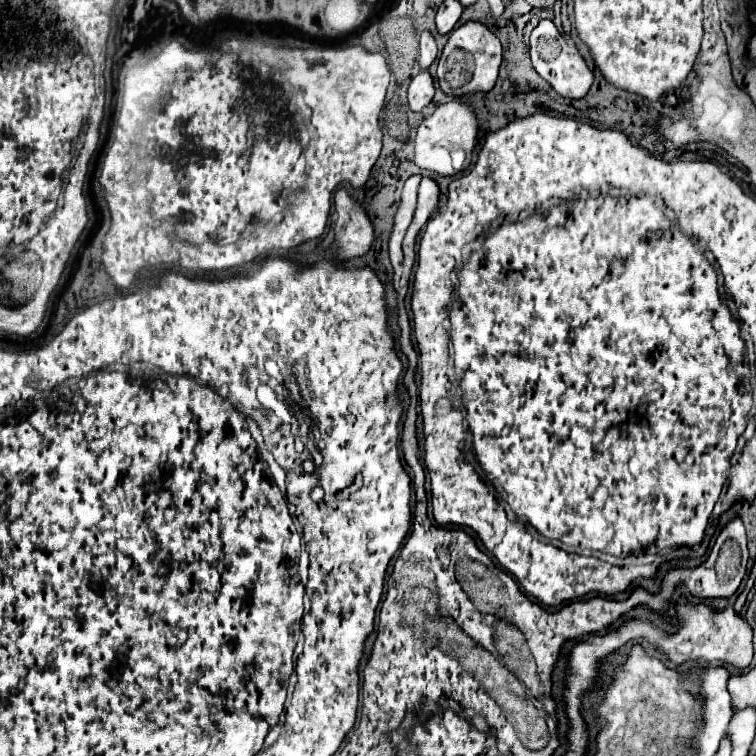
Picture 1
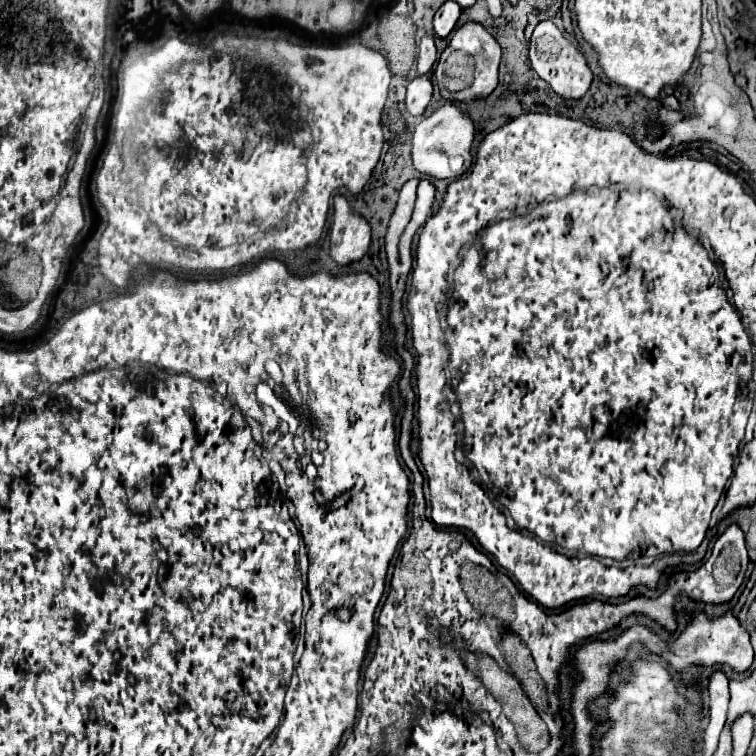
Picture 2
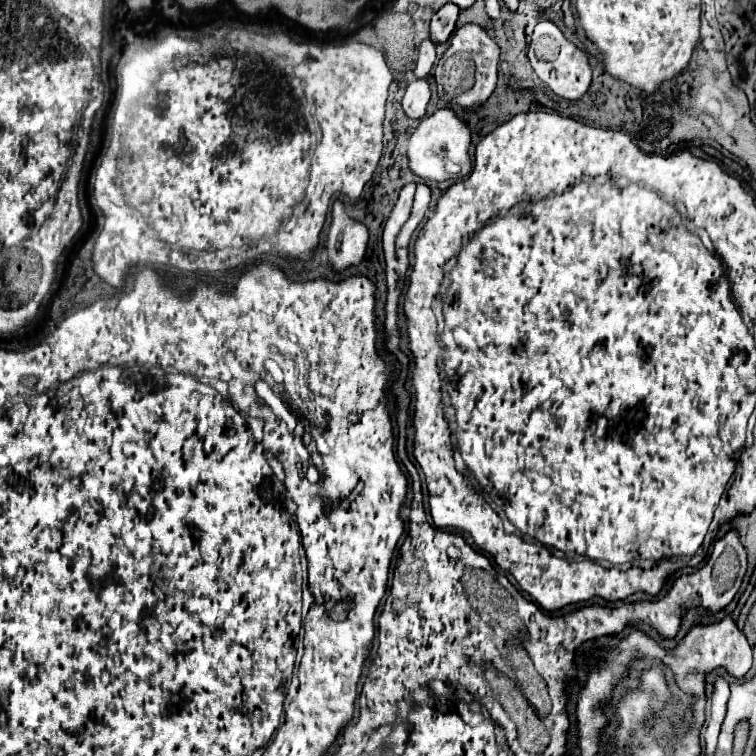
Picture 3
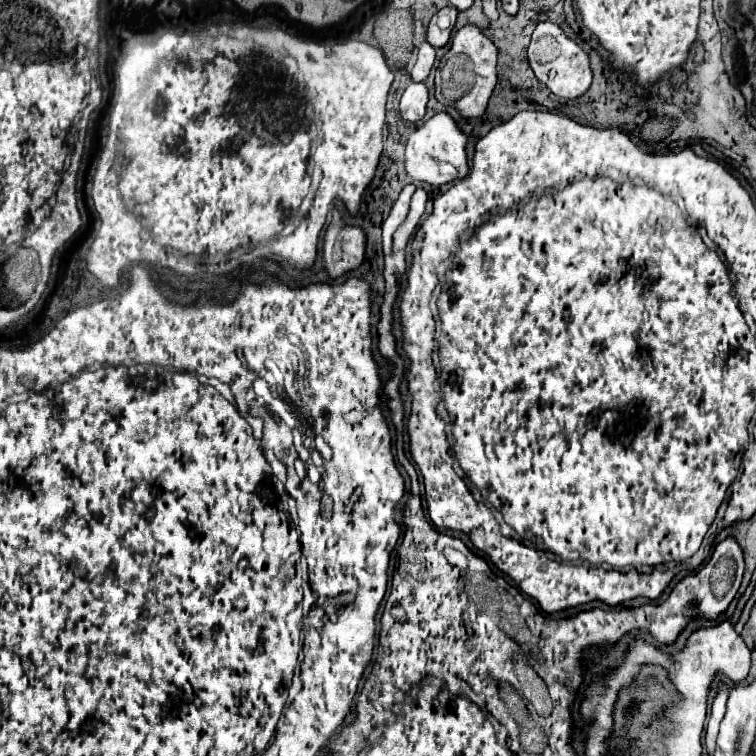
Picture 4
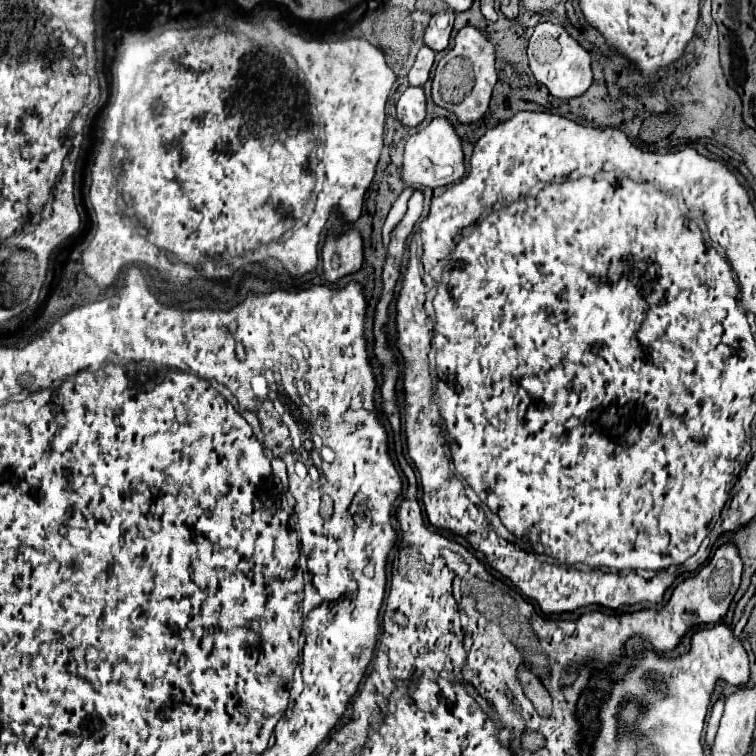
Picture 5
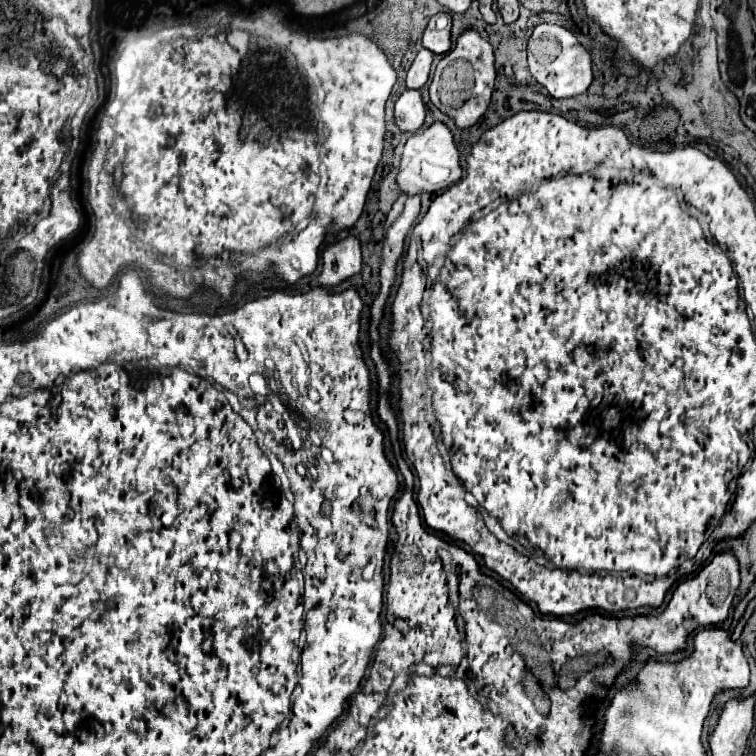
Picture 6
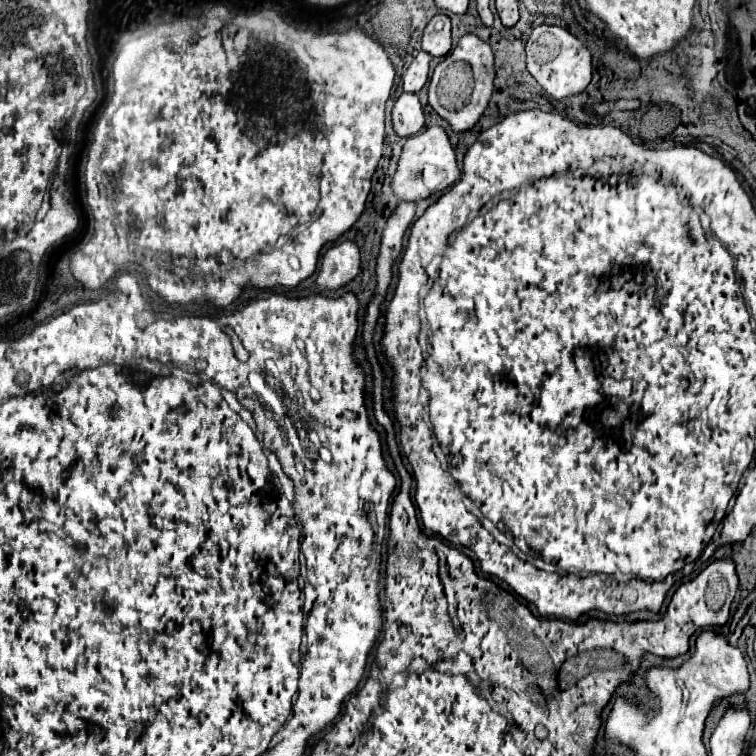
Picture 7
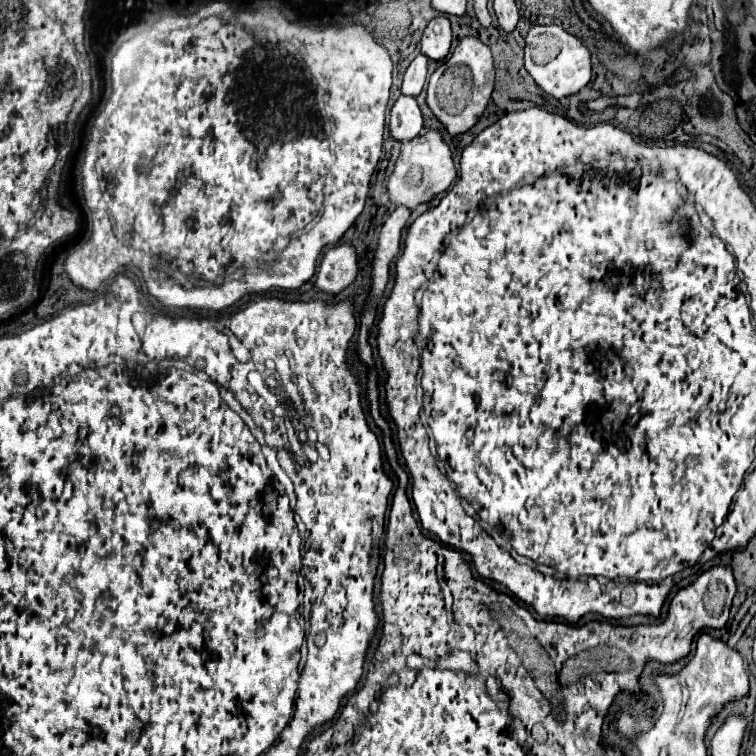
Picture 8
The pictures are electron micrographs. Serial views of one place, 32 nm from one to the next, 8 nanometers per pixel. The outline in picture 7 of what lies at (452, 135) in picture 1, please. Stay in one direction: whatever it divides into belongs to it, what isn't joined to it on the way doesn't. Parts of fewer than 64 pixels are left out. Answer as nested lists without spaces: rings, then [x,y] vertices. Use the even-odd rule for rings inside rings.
[[[430,126],[422,134],[408,138],[402,146],[402,156],[398,160],[396,174],[392,176],[392,194],[398,202],[420,202],[440,190],[450,188],[460,178],[460,170],[456,164],[456,152],[450,146],[450,140],[440,126]]]

